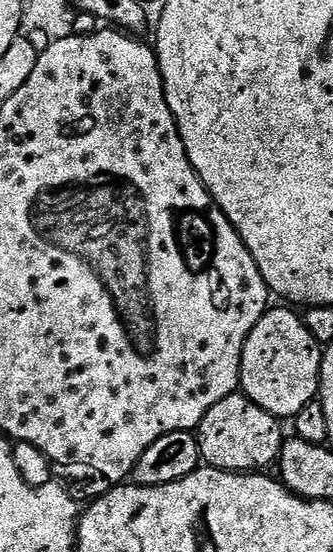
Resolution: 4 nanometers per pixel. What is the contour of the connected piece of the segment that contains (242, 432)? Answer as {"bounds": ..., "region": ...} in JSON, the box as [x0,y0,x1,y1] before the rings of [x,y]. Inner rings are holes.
{"bounds":[196,393,282,472],"region":[[[235,393],[224,397],[224,401],[216,401],[216,405],[204,413],[196,429],[202,463],[221,471],[265,472],[277,464],[282,452],[282,427],[275,415],[260,409],[260,405],[256,405],[248,396]]]}

